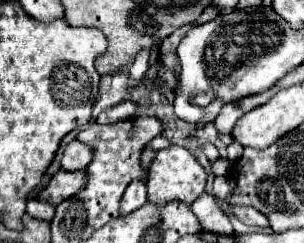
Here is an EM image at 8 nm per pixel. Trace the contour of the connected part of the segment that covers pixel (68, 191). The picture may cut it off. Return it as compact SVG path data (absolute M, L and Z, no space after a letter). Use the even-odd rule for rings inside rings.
M85 169L81 171L59 171L57 175L53 175L53 179L49 181L49 185L41 191L39 199L47 201L51 205L59 205L61 201L75 197L77 191L81 191L85 187Z

